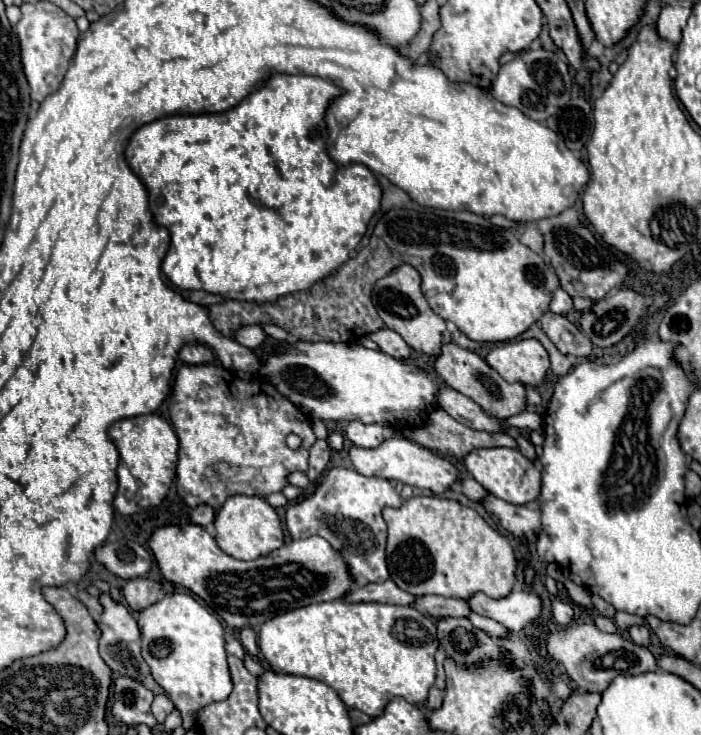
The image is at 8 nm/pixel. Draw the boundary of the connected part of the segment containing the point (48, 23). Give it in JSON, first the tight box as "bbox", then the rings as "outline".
{"bbox":[16,1,78,101],"outline":[[[38,1],[38,3],[22,3],[22,17],[16,25],[18,41],[20,41],[20,57],[24,65],[24,75],[30,85],[30,97],[34,101],[44,101],[46,95],[54,93],[64,79],[68,63],[76,51],[78,27],[76,23],[54,3]]]}

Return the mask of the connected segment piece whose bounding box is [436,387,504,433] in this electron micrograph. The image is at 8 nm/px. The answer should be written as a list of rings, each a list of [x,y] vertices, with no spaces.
[[[440,387],[440,393],[436,393],[436,403],[452,419],[456,419],[472,429],[480,429],[480,431],[488,431],[488,433],[504,431],[500,425],[500,419],[490,417],[472,399],[468,399],[466,395],[462,395],[450,387]]]

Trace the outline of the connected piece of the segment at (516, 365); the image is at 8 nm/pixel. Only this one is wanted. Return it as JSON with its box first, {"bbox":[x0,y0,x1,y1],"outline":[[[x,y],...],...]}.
{"bbox":[486,339,550,387],"outline":[[[516,339],[498,345],[488,353],[486,361],[508,383],[518,381],[530,387],[544,385],[550,371],[548,353],[538,339]]]}

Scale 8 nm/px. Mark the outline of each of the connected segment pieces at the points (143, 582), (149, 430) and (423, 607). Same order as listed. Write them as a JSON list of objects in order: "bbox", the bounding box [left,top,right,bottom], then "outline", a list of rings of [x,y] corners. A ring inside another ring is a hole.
[{"bbox":[122,577,160,611],"outline":[[[136,577],[136,579],[126,581],[126,585],[122,587],[122,595],[124,595],[124,601],[130,609],[142,611],[144,607],[158,601],[160,583],[148,579],[148,577]]]},{"bbox":[110,415,178,515],"outline":[[[160,415],[122,419],[110,427],[110,437],[120,451],[120,465],[116,471],[118,491],[114,497],[116,511],[120,515],[134,515],[138,509],[160,505],[176,475],[178,461],[178,437],[168,421],[164,421]]]},{"bbox":[412,595,470,617],"outline":[[[420,595],[412,603],[420,613],[426,617],[466,617],[470,613],[468,605],[462,599],[454,597],[440,597],[440,595]]]}]

